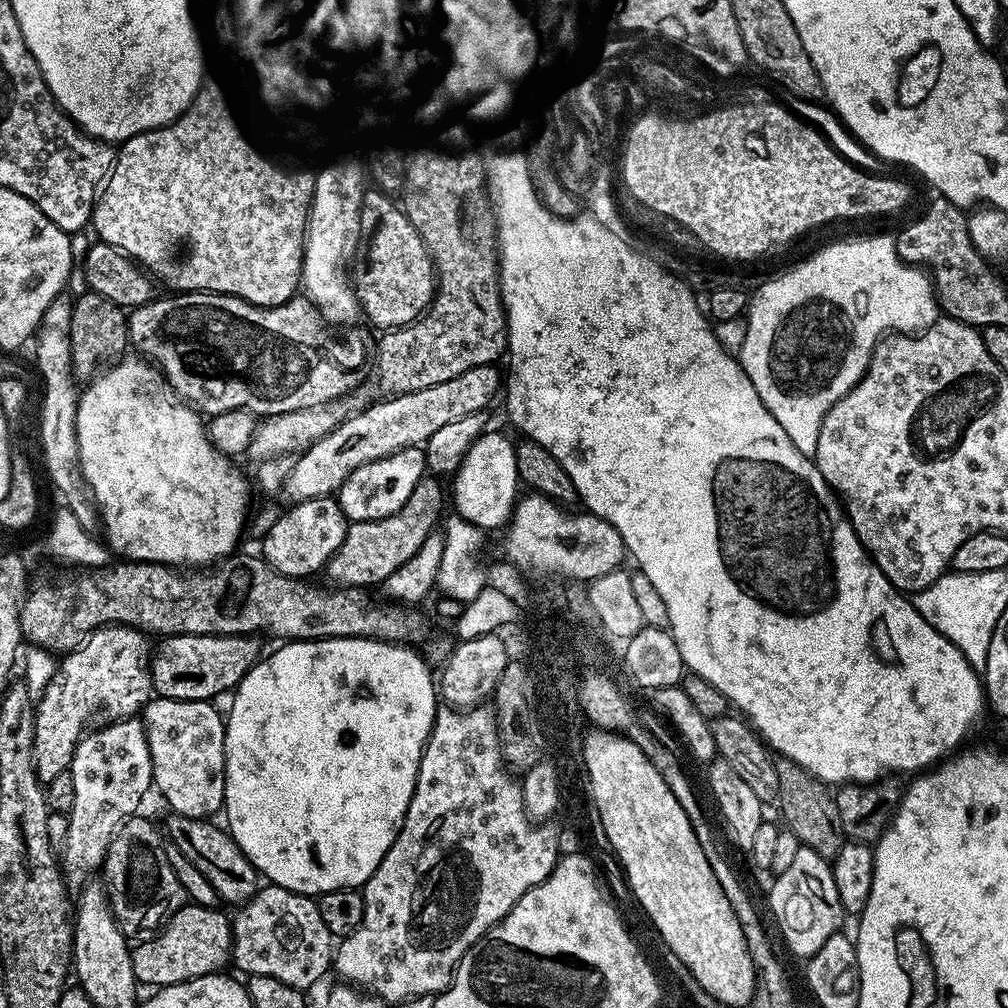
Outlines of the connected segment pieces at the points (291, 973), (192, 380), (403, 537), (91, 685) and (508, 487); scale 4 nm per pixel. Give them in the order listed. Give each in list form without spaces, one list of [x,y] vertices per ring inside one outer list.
[[[273,883],[264,887],[232,920],[232,960],[248,976],[273,976],[278,982],[308,990],[333,967],[334,937],[326,930],[320,905],[313,897],[279,888]]]
[[[185,292],[183,294],[164,294],[159,298],[153,298],[147,304],[142,304],[138,308],[131,309],[127,313],[126,321],[128,326],[128,339],[131,347],[137,348],[139,355],[143,359],[151,362],[159,368],[164,379],[168,381],[172,391],[177,397],[190,408],[195,408],[197,412],[205,417],[211,418],[218,414],[227,412],[251,412],[257,418],[266,416],[277,416],[286,414],[294,410],[310,410],[318,408],[323,404],[331,404],[349,395],[348,388],[352,388],[359,382],[360,376],[356,371],[364,364],[364,359],[369,359],[370,352],[364,349],[364,344],[356,336],[348,336],[341,344],[336,344],[327,352],[324,347],[328,340],[324,337],[325,325],[322,317],[314,307],[311,300],[307,298],[293,298],[284,304],[279,304],[276,308],[259,308],[256,304],[247,304],[245,300],[239,300],[236,296],[223,296],[220,292]]]
[[[426,474],[420,479],[418,486],[414,486],[414,494],[410,494],[410,498],[406,498],[404,505],[394,514],[377,520],[358,520],[349,523],[348,533],[342,546],[338,546],[338,550],[328,560],[326,575],[332,579],[329,581],[341,588],[367,589],[368,584],[383,585],[384,580],[390,578],[390,574],[394,574],[398,570],[398,566],[404,565],[418,551],[418,546],[422,546],[422,542],[426,542],[426,538],[437,531],[446,512],[446,509],[444,510],[446,492],[445,489],[444,492],[440,489],[440,484],[441,481],[437,477]]]
[[[100,627],[83,645],[57,663],[56,672],[34,708],[36,772],[41,781],[49,782],[69,771],[76,745],[85,735],[95,712],[104,712],[103,719],[108,722],[126,720],[135,717],[153,699],[148,640],[149,637],[138,628]]]
[[[485,431],[483,436],[470,446],[464,455],[464,461],[454,473],[451,481],[450,500],[456,503],[454,512],[478,528],[491,530],[503,529],[512,519],[512,510],[516,507],[518,491],[516,484],[521,483],[516,469],[516,452],[513,441],[508,441],[500,432]]]

